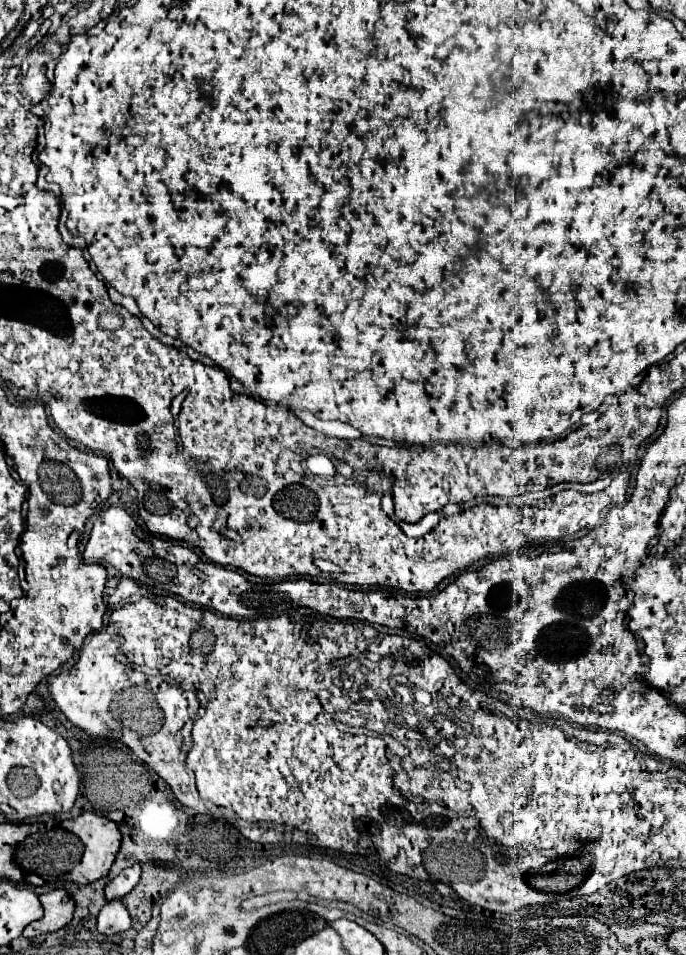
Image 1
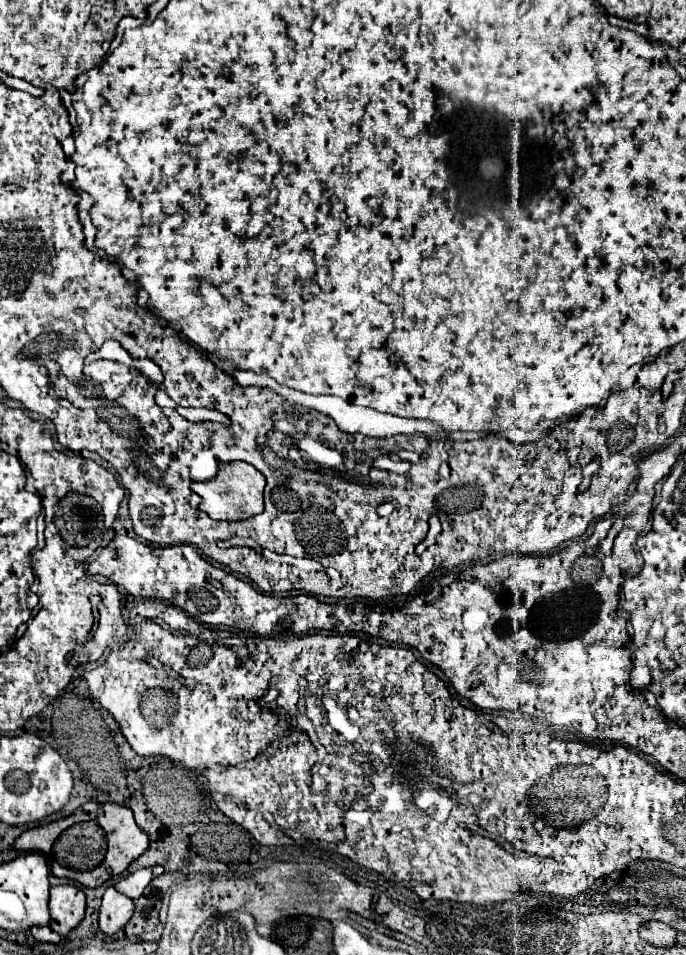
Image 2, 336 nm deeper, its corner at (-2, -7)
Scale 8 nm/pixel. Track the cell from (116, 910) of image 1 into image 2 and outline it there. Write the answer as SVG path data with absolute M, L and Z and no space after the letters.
M107 887L101 909L99 909L101 931L105 935L117 933L119 929L123 929L127 925L131 915L133 915L133 901L125 895L121 895L119 891L115 891L115 887Z

